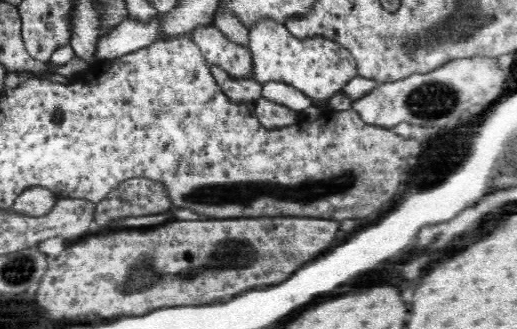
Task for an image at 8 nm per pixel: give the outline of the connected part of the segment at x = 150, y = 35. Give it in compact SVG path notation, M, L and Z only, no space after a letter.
M161 16L147 22L127 18L104 36L100 36L95 45L93 56L99 59L117 59L140 48L145 48L161 38L159 20Z

